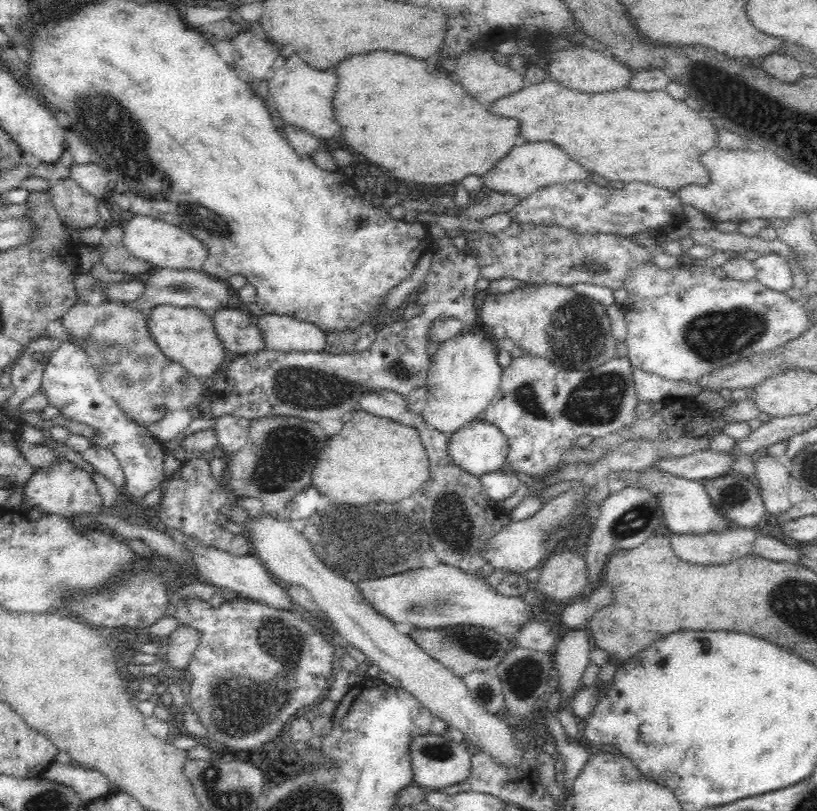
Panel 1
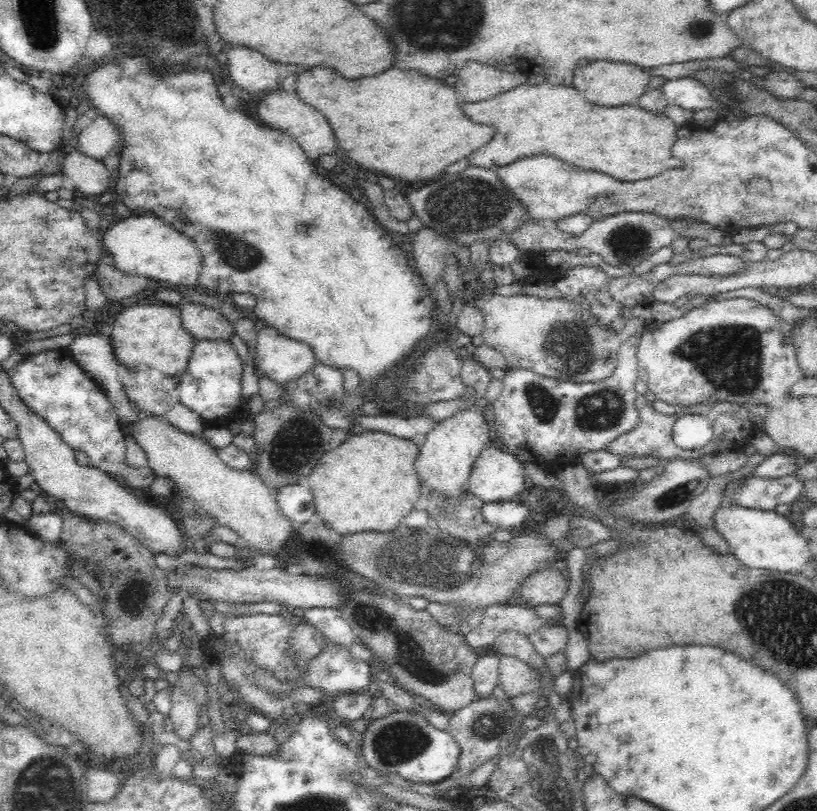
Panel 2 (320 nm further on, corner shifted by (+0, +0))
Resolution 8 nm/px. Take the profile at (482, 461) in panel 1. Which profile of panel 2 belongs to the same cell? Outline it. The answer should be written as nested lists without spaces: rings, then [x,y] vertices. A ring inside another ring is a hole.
[[[488,446],[472,468],[468,491],[483,503],[517,500],[524,489],[523,464],[504,449]]]

